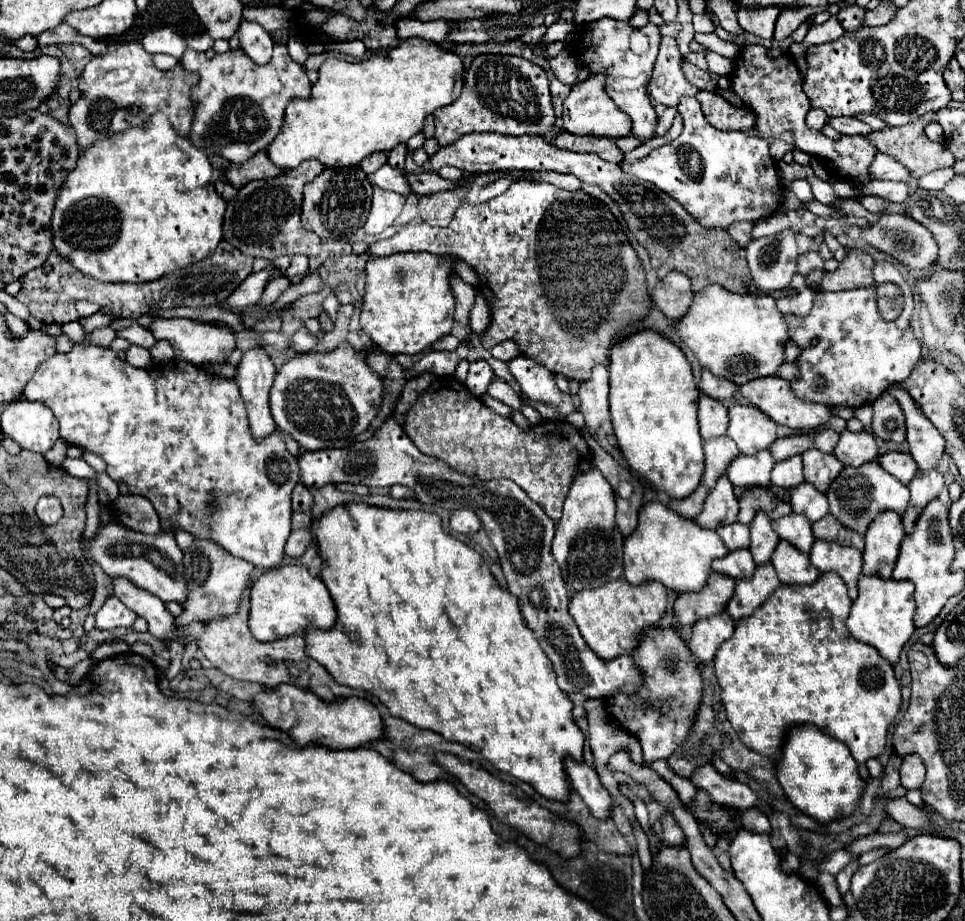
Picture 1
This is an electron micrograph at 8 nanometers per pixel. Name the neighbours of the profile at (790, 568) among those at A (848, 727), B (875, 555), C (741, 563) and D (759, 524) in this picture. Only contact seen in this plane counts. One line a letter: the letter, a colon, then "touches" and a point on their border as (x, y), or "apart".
A: touches (801, 586)
B: apart
C: apart
D: touches (774, 551)

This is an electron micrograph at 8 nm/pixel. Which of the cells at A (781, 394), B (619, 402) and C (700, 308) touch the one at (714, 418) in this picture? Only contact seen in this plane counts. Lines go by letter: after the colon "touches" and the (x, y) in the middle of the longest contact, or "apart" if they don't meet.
A: apart
B: touches (697, 419)
C: apart

